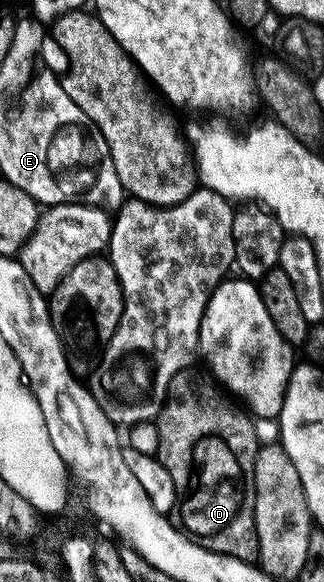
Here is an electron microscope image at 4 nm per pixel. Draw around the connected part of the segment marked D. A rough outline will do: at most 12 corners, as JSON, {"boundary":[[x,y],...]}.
{"boundary":[[168,396],[157,457],[182,528],[259,552],[256,422],[230,400]]}

